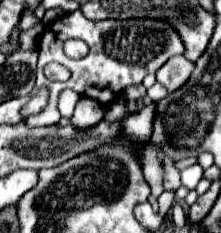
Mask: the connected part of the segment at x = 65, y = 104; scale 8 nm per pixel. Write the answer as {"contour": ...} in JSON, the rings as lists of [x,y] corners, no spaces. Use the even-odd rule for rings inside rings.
{"contour":[[[64,89],[60,93],[60,99],[58,99],[58,109],[62,113],[62,117],[72,117],[74,115],[74,109],[82,95],[78,95],[76,91],[72,89]]]}

